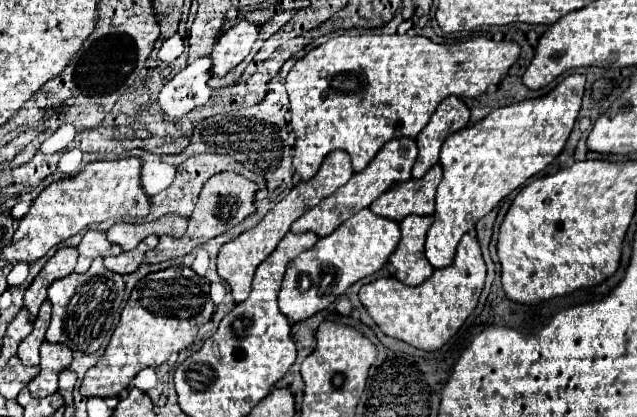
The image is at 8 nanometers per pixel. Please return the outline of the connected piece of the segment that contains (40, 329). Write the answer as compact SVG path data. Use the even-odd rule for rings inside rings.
M45 300L41 304L39 316L37 316L37 320L33 324L33 332L19 344L17 356L19 356L19 360L23 364L31 364L31 366L39 364L39 346L45 340L45 330L49 326L49 320L51 320L51 302Z

